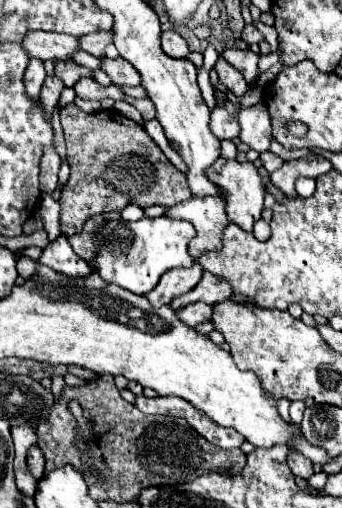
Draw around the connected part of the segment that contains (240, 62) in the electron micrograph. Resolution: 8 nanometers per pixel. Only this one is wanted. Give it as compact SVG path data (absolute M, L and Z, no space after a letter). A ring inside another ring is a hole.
M226 49L220 53L220 57L224 57L230 65L234 65L234 69L238 69L244 75L248 85L252 85L254 77L258 75L258 55L254 55L250 49L248 51Z

